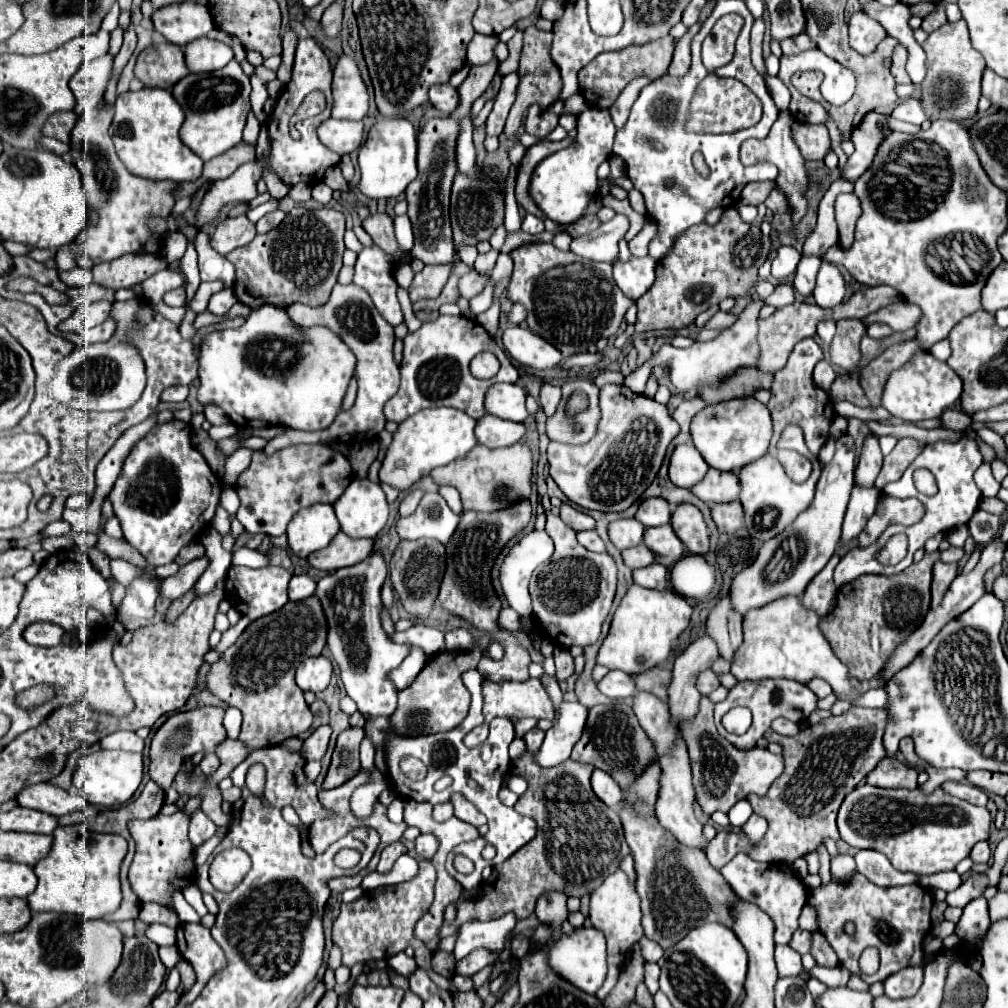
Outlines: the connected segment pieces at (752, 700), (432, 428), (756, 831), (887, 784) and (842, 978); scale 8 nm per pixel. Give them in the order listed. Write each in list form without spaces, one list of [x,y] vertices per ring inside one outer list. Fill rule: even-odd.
[[[784,678],[784,680],[764,680],[764,682],[738,682],[738,684],[728,692],[726,700],[722,700],[722,702],[716,704],[714,722],[716,722],[716,726],[718,726],[718,732],[720,732],[728,742],[732,742],[732,744],[734,744],[736,748],[740,748],[740,750],[748,750],[748,748],[756,746],[756,742],[764,736],[764,732],[770,728],[770,724],[772,724],[774,718],[784,716],[784,718],[788,718],[788,720],[792,720],[792,722],[804,722],[804,720],[810,716],[810,712],[816,708],[816,702],[818,702],[816,694],[812,694],[812,690],[808,690],[806,684],[800,684],[800,682],[794,682],[794,680],[786,680],[786,678]],[[734,706],[746,706],[746,708],[750,708],[750,712],[752,712],[752,726],[750,726],[750,730],[748,730],[746,734],[742,734],[742,736],[728,734],[728,732],[724,730],[724,726],[720,724],[720,718],[722,718],[730,708],[734,708]]]
[[[428,408],[420,414],[410,416],[398,424],[392,436],[392,444],[386,450],[380,468],[380,482],[390,484],[396,490],[410,490],[422,476],[430,474],[436,466],[446,466],[454,458],[466,456],[476,446],[474,436],[476,420],[456,408]]]
[[[752,814],[746,824],[742,827],[743,832],[748,836],[750,842],[754,845],[761,840],[761,835],[764,835],[768,829],[767,821],[758,814]]]
[[[884,758],[874,770],[872,774],[866,776],[866,782],[870,786],[878,786],[878,788],[908,788],[914,790],[918,788],[918,772],[908,766],[902,764],[896,758]]]
[[[814,966],[810,972],[808,972],[812,978],[818,978],[820,982],[824,982],[828,988],[838,988],[838,986],[846,986],[850,974],[848,970],[844,970],[842,966],[836,966],[836,968],[824,968],[824,966]]]

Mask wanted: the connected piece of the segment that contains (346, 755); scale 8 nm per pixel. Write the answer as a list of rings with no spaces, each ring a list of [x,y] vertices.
[[[346,728],[344,732],[340,732],[338,740],[336,740],[336,748],[332,754],[332,762],[328,768],[328,774],[324,778],[324,788],[338,788],[344,782],[348,782],[350,778],[354,778],[360,770],[360,758],[358,758],[358,748],[360,742],[364,738],[364,730],[362,728]]]

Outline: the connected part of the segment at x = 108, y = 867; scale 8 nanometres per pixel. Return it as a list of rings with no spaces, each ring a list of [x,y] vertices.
[[[72,824],[72,826],[58,826],[52,834],[52,850],[44,860],[34,866],[34,874],[38,878],[36,890],[28,896],[28,904],[34,912],[66,912],[66,914],[80,914],[88,920],[104,918],[120,906],[120,866],[128,852],[128,842],[114,834],[98,834],[88,830],[86,824]]]

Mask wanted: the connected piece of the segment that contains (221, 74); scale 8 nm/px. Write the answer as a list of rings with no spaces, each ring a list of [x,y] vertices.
[[[236,60],[210,74],[184,76],[172,88],[172,96],[186,114],[184,126],[180,128],[180,138],[200,158],[216,158],[242,140],[246,114],[250,110],[250,78],[242,72]]]

